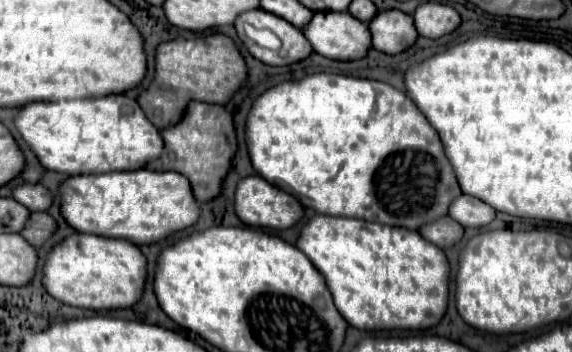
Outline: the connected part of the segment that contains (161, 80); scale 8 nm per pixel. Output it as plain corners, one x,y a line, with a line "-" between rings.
223,34
199,36
193,40
175,38
161,42
155,54
155,78
137,98
145,116
161,130
181,120
189,100
225,104
247,78
245,62
233,40

